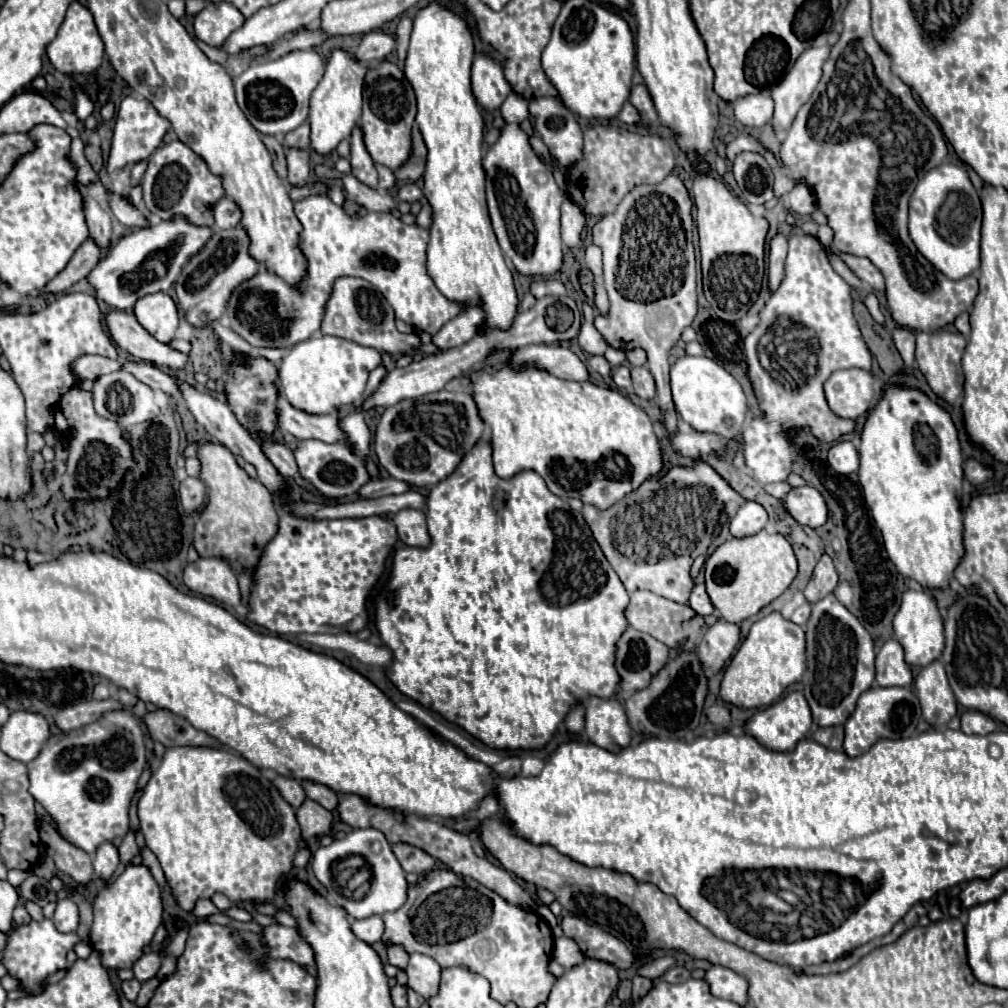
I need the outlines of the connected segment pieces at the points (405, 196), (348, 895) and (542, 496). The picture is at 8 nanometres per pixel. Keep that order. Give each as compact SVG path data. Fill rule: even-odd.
M406 183L406 185L402 185L402 187L398 189L398 199L400 199L400 201L414 203L414 201L418 201L420 197L422 197L422 191L420 191L420 187L414 185L414 183Z
M356 829L344 839L332 841L328 847L320 847L312 855L312 869L316 879L326 887L330 903L342 907L352 919L366 919L372 915L384 915L386 911L396 911L408 897L406 873L392 853L390 843L378 829ZM374 841L382 843L382 853L370 851Z
M480 441L458 465L458 469L440 481L436 487L430 489L428 495L428 531L432 537L430 547L414 549L414 547L400 547L392 559L392 571L386 583L382 583L372 601L376 611L376 629L384 645L388 645L394 653L394 663L388 671L388 677L394 685L420 705L438 711L444 719L460 725L470 735L480 739L484 745L492 749L544 749L548 741L552 741L558 725L564 721L566 713L574 707L584 703L586 697L600 697L612 699L620 685L620 675L614 667L616 659L616 641L626 631L626 605L628 605L628 591L624 589L620 577L606 561L602 549L598 547L596 539L592 537L590 527L586 525L582 513L578 515L570 509L570 505L554 495L544 479L534 471L522 471L512 479L500 479L490 461L490 443Z

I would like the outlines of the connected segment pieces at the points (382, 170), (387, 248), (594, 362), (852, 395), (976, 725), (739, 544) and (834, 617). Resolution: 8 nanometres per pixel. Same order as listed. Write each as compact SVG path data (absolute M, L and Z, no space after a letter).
M376 165L376 171L378 171L378 177L380 177L380 183L378 183L380 189L392 189L396 185L392 169L388 169L384 165Z
M308 195L294 203L294 211L304 225L300 233L300 247L308 259L308 275L304 281L298 287L290 287L276 275L268 275L266 269L260 269L234 291L222 317L222 323L228 323L250 345L292 347L316 335L326 299L330 297L330 287L338 275L362 277L374 283L392 305L396 319L430 335L462 311L462 307L446 299L434 283L430 283L430 275L426 275L428 229L406 225L390 213L368 213L362 219L350 219L344 209L334 205L326 195Z
M592 355L592 357L590 357L590 361L588 361L588 367L590 367L590 369L594 369L594 371L598 371L604 379L612 373L612 367L610 367L610 363L606 361L606 357L604 357L604 355Z
M842 369L830 375L824 385L830 409L846 419L856 419L874 401L874 375L866 369Z
M966 711L962 713L962 731L964 733L976 733L976 735L988 735L996 729L996 721L980 711Z
M762 529L756 535L744 539L728 539L706 561L706 589L712 605L720 611L728 623L740 623L756 615L764 605L780 597L798 573L798 563L792 545L778 533Z
M826 595L812 605L812 615L804 631L808 645L808 671L802 677L802 685L812 719L818 727L842 725L852 715L860 693L874 683L874 641L862 623L834 595Z

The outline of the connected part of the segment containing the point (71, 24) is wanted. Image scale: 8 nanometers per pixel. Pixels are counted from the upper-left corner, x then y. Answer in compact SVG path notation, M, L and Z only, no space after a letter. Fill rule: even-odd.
M78 1L70 3L66 17L64 17L64 23L58 29L56 39L46 47L46 53L48 53L48 59L54 65L54 69L60 73L66 73L66 75L92 73L100 67L102 57L104 57L104 43L98 35L92 13L84 5L80 5Z

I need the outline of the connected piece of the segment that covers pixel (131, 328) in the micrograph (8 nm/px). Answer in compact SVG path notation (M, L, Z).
M108 311L104 323L112 341L132 357L154 363L158 367L168 367L172 371L184 369L188 355L156 341L130 311Z

